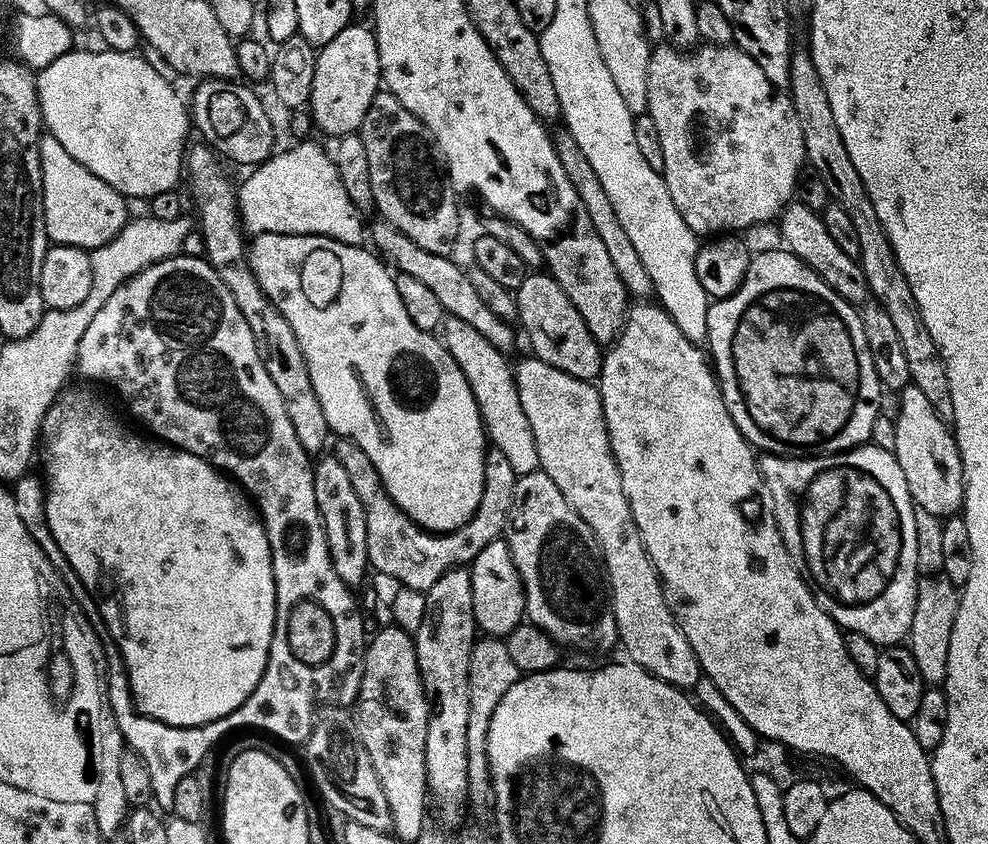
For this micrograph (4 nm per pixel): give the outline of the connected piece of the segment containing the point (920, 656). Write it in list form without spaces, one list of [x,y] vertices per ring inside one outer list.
[[[944,574],[921,575],[916,582],[914,622],[908,631],[907,647],[921,672],[923,683],[928,686],[943,685],[946,678],[946,662],[950,658],[950,630],[954,630],[954,614],[958,614],[960,592]]]

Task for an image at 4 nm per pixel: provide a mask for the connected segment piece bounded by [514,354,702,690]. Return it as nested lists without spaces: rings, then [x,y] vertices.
[[[533,354],[527,356],[525,360],[515,361],[514,371],[522,410],[526,410],[526,418],[530,418],[530,430],[534,430],[534,446],[538,446],[540,459],[539,471],[554,478],[554,486],[562,490],[562,498],[566,498],[566,502],[570,502],[570,506],[586,522],[586,526],[590,526],[598,542],[608,571],[608,588],[612,591],[612,609],[619,643],[622,648],[624,644],[628,651],[627,659],[631,663],[642,666],[647,672],[654,674],[659,680],[665,680],[667,684],[673,684],[675,688],[692,690],[702,680],[700,663],[694,650],[690,650],[690,642],[686,642],[672,618],[672,611],[664,597],[664,588],[660,585],[660,576],[652,565],[652,559],[646,554],[646,546],[632,517],[630,502],[622,490],[622,478],[618,474],[604,421],[600,389],[587,379],[572,377],[555,369]]]

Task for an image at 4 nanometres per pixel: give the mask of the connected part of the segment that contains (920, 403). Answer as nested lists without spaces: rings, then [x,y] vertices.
[[[913,382],[901,387],[900,405],[896,408],[896,429],[892,432],[891,451],[894,453],[898,466],[902,466],[902,474],[906,478],[906,486],[912,495],[912,503],[917,508],[926,510],[941,518],[957,515],[964,506],[964,463],[960,457],[960,447],[956,444],[953,429],[944,425],[942,417],[936,413],[932,400]]]

